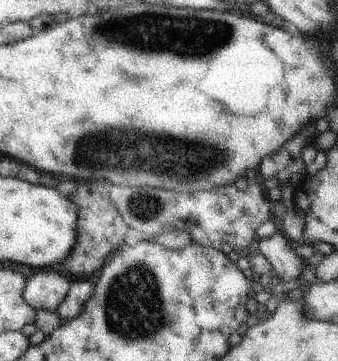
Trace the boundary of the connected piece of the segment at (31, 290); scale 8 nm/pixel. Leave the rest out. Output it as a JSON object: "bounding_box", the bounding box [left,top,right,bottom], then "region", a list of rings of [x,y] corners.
{"bounding_box":[23,271,71,312],"region":[[[40,271],[27,279],[23,298],[37,312],[56,312],[66,299],[71,282],[54,271]]]}

